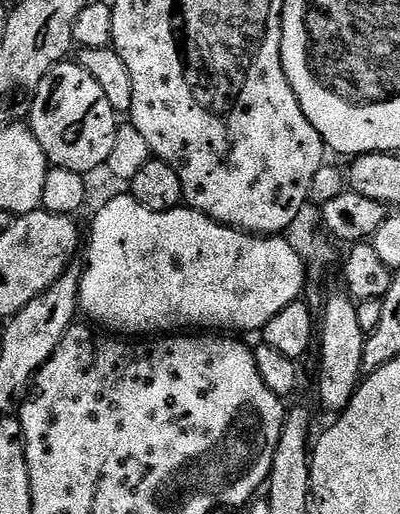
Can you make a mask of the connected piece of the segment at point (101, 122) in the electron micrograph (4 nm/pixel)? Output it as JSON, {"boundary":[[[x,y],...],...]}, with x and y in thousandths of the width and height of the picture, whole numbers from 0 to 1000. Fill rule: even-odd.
{"boundary":[[[160,121],[133,126],[88,177],[73,247],[135,325],[225,339],[235,327],[255,329],[283,294],[293,220],[223,136],[193,121]]]}

